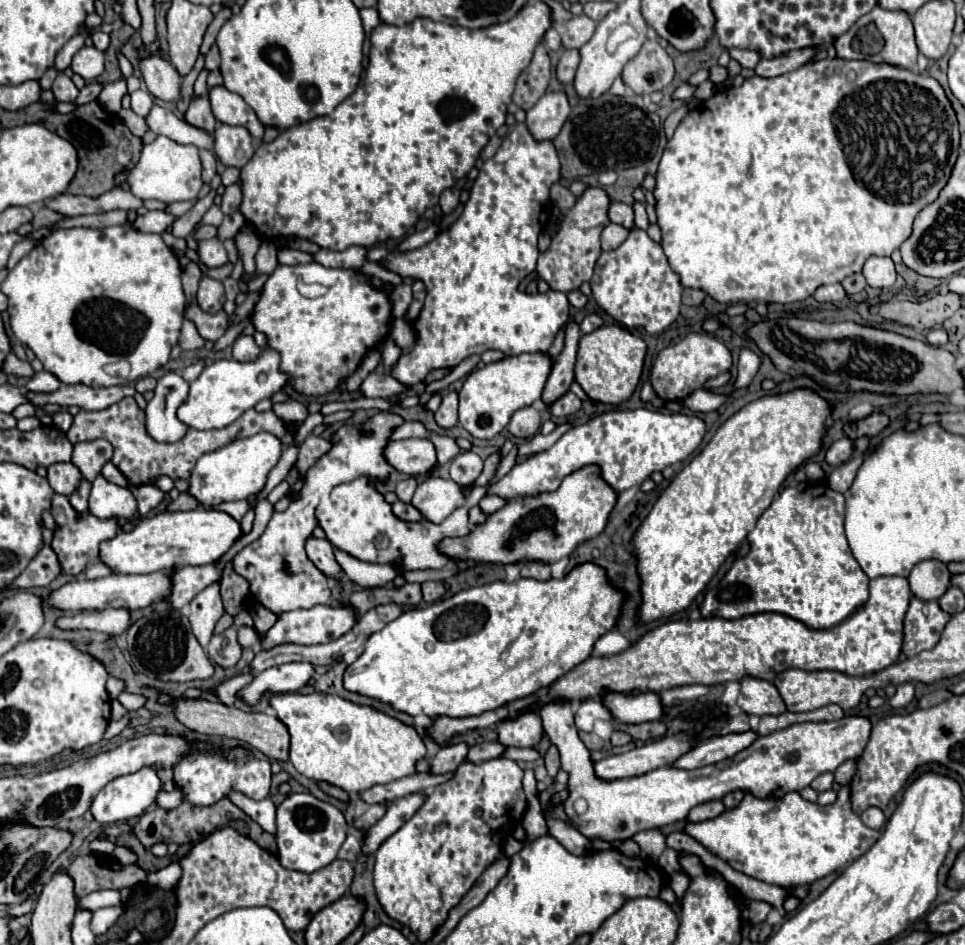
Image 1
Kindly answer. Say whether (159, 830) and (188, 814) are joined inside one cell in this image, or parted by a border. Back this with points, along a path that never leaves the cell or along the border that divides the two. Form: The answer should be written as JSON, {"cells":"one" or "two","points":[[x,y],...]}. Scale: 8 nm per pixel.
{"cells":"one","points":[[171,835]]}

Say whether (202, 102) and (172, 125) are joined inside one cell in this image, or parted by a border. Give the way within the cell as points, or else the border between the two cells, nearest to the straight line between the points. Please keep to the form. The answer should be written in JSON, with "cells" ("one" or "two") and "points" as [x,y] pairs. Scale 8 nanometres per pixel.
{"cells":"two","points":[[183,116],[189,125],[197,127],[197,129],[203,129],[209,135],[214,136]]}

